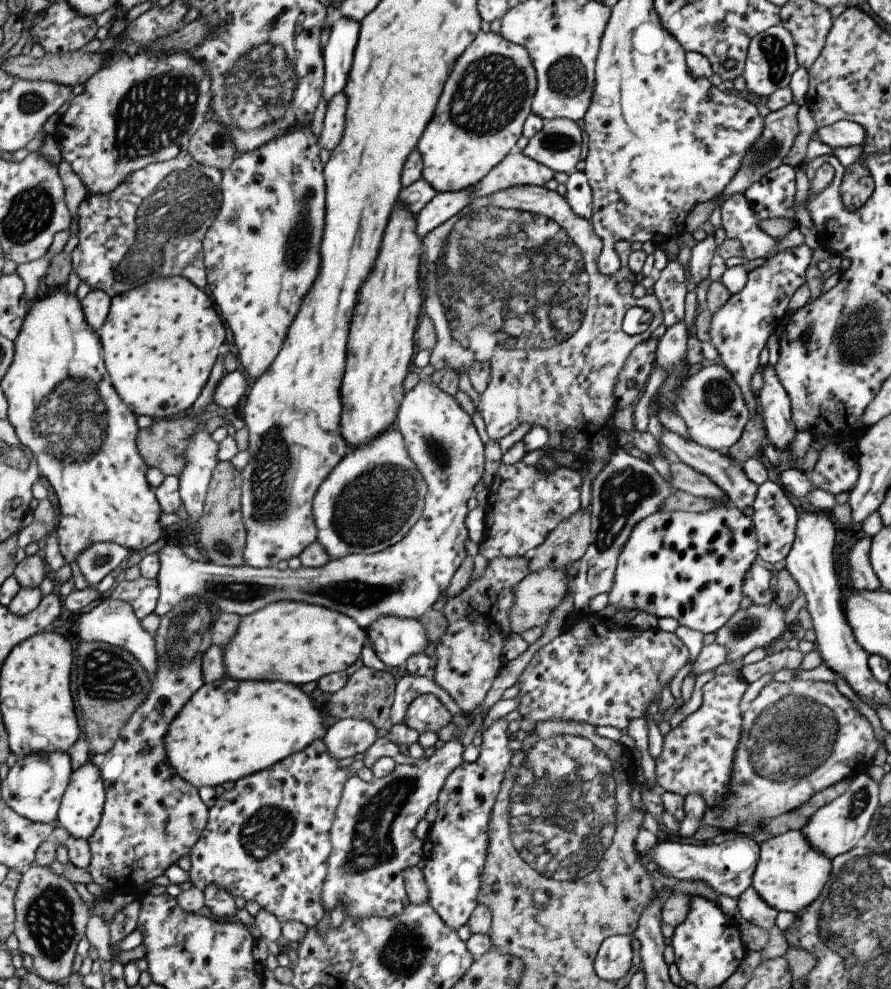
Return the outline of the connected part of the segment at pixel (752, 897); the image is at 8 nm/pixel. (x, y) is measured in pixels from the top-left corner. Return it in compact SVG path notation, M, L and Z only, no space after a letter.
M752 885L750 888L741 894L738 898L738 908L740 914L750 922L760 928L768 931L770 928L774 928L776 917L778 916L778 910L768 906L761 896L756 894Z

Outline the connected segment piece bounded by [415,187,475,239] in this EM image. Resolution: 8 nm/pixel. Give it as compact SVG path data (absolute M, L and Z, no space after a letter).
M471 188L457 192L438 193L420 213L415 216L418 239L424 239L432 230L447 222L464 207L472 203Z

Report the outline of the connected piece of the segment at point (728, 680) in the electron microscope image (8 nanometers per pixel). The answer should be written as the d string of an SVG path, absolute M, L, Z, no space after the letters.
M739 673L716 675L702 686L702 705L663 736L662 752L655 759L658 791L673 792L683 797L687 794L700 794L707 802L708 808L716 808L724 800L725 793L730 792L734 756L736 756L736 748L740 742L743 714L740 710L740 702L746 690L748 690L748 683Z

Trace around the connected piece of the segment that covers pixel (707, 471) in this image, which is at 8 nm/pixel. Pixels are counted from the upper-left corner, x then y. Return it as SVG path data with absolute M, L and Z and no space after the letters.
M665 428L662 430L662 436L660 436L659 442L664 444L672 452L674 457L678 456L679 460L684 462L684 464L708 476L718 488L721 488L726 493L731 506L738 507L740 510L752 507L759 486L746 477L743 465L731 460L728 454L720 454L719 452L710 450Z

